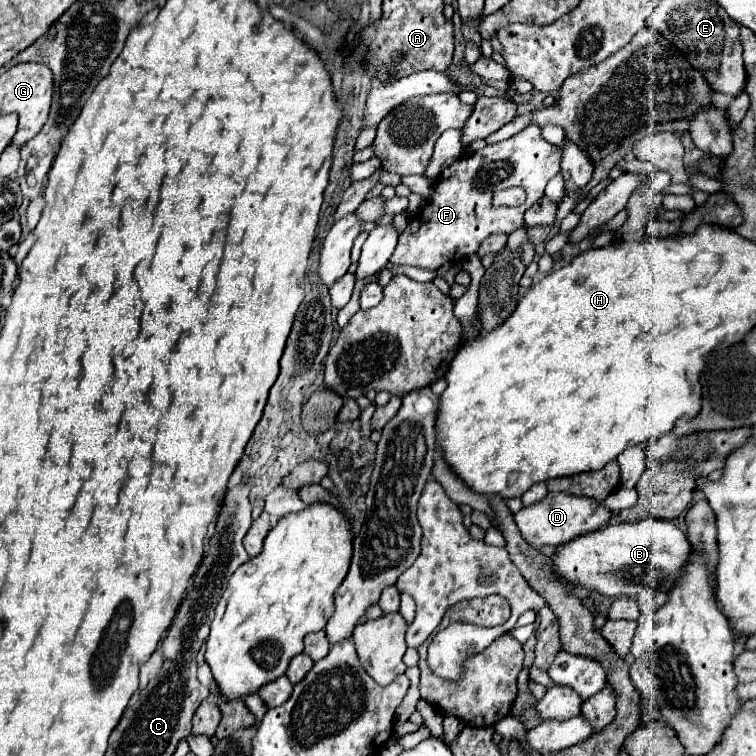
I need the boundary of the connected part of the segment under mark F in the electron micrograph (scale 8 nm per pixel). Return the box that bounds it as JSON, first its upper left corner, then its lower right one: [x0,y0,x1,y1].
[389,125,561,271]

